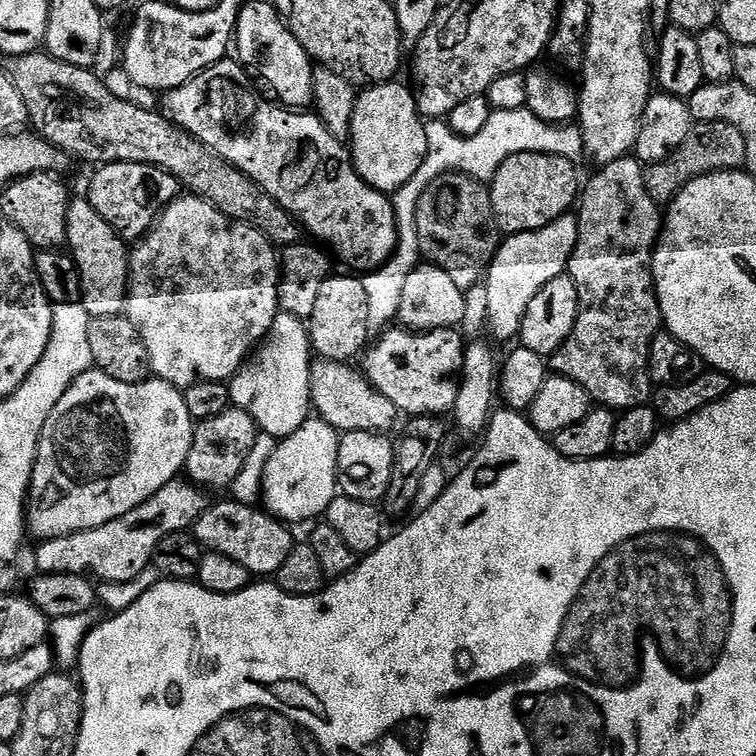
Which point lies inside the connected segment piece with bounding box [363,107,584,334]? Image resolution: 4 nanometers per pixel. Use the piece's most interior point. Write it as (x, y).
(509, 132)

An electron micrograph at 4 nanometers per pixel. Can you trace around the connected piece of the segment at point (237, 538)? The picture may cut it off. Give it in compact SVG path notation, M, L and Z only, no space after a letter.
M225 498L221 504L213 503L206 511L196 519L194 525L194 535L199 542L201 549L218 554L226 554L226 558L234 558L234 562L239 562L241 566L246 566L246 570L251 572L256 578L275 577L276 571L282 567L282 562L286 562L290 550L294 547L292 532L287 523L276 519L275 516L259 507L251 504L240 504L231 498Z

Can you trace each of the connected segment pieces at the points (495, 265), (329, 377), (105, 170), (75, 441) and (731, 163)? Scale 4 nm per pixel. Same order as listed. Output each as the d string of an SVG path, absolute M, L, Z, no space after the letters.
M569 214L558 218L542 230L509 235L501 243L486 273L486 283L490 294L490 310L486 328L489 333L492 331L493 341L515 341L519 337L522 318L526 314L526 306L530 306L530 298L534 298L534 294L538 294L538 290L542 290L546 282L567 273L568 260L577 242L576 216Z
M317 359L312 366L312 402L311 407L319 419L336 429L337 433L378 432L391 433L396 419L402 416L400 409L386 398L364 376L363 371L352 369L351 363L339 364L333 360Z
M101 164L93 172L86 198L125 242L143 240L162 209L182 192L182 185L169 172L149 164Z
M99 370L82 374L72 383L70 390L66 390L66 394L62 394L62 398L58 398L58 406L54 406L54 410L50 410L50 418L46 418L46 426L42 426L40 444L36 448L32 481L28 487L28 503L26 505L27 531L29 533L32 531L36 535L35 539L37 541L69 536L75 532L85 532L91 528L106 526L106 522L114 522L118 518L122 518L122 514L142 506L142 502L146 502L154 494L158 494L158 490L162 490L162 486L166 486L166 482L177 479L185 471L190 446L192 445L193 431L194 421L190 410L186 410L184 393L172 384L155 378L147 379L143 384L127 384L126 382L118 382Z
M721 120L700 122L693 127L692 132L664 160L651 165L644 173L646 190L650 198L658 202L671 202L682 189L694 178L707 172L731 172L745 167L746 138L742 138L742 130L738 126L727 124Z

